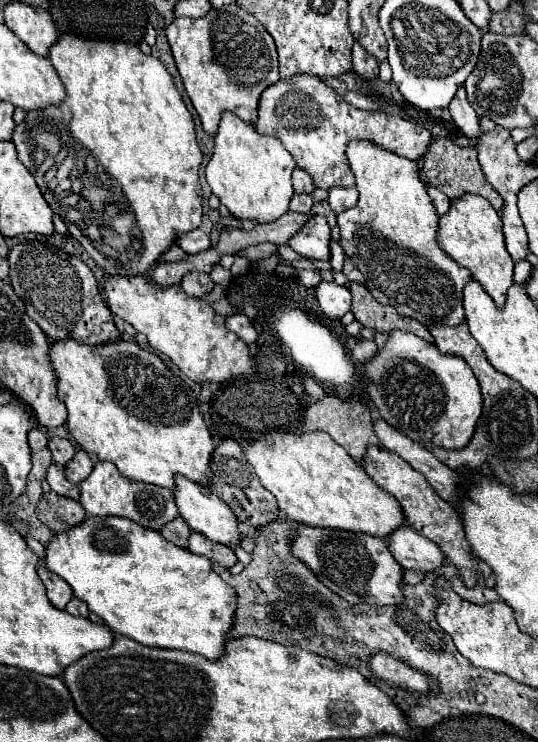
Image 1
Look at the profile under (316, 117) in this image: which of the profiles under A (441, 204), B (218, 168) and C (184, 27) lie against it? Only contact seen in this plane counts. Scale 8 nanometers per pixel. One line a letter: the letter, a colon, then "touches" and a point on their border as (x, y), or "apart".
A: apart
B: touches (280, 141)
C: touches (260, 98)

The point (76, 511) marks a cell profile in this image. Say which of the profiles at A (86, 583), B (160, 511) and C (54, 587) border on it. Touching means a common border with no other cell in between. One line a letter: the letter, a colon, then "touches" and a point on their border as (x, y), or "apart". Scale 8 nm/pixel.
A: touches (71, 527)
B: touches (82, 507)
C: apart

